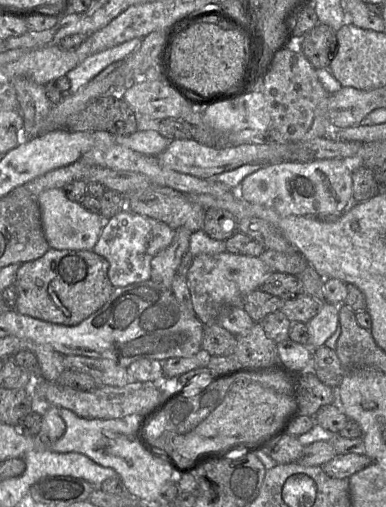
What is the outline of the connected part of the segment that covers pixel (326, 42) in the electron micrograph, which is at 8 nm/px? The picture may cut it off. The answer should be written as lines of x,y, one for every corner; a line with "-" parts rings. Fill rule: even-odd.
320,22
301,39
296,39
296,45
314,68
328,69
338,50
338,39
331,27

